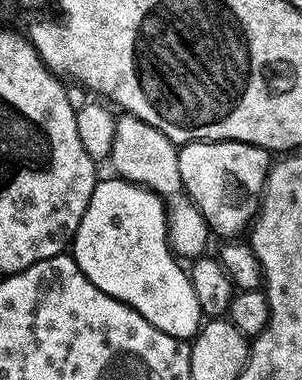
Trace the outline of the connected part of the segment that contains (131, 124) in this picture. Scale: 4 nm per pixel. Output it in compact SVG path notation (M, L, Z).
M121 115L116 118L118 135L113 142L111 162L117 168L118 178L136 182L164 198L168 210L169 246L178 258L196 259L206 252L211 238L209 224L196 205L183 191L179 167L177 166L178 146L163 136L155 127L143 123L137 117Z

